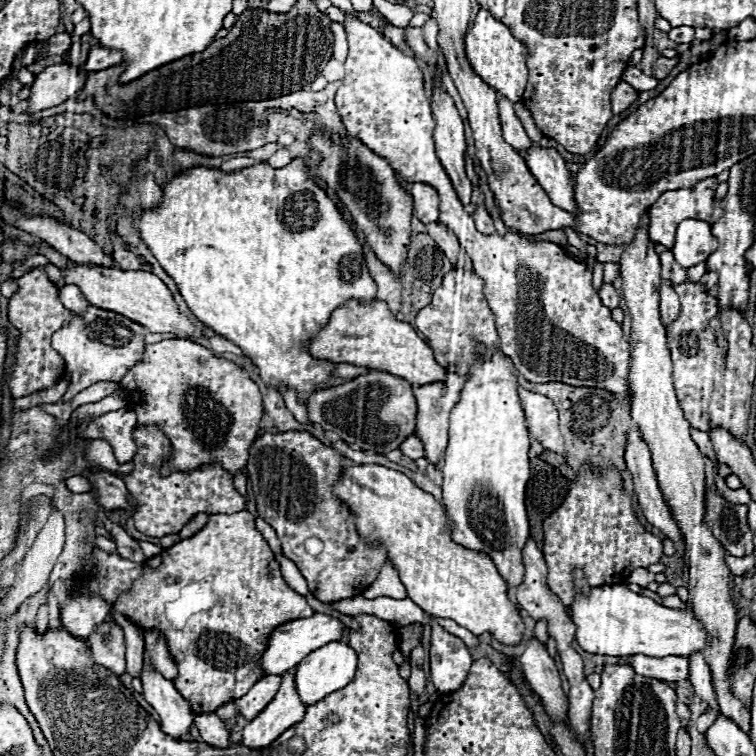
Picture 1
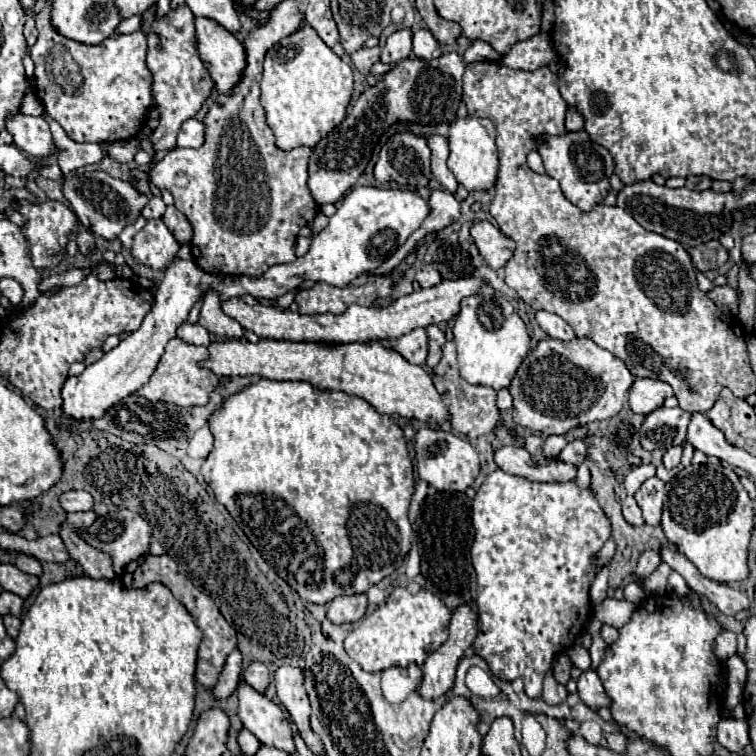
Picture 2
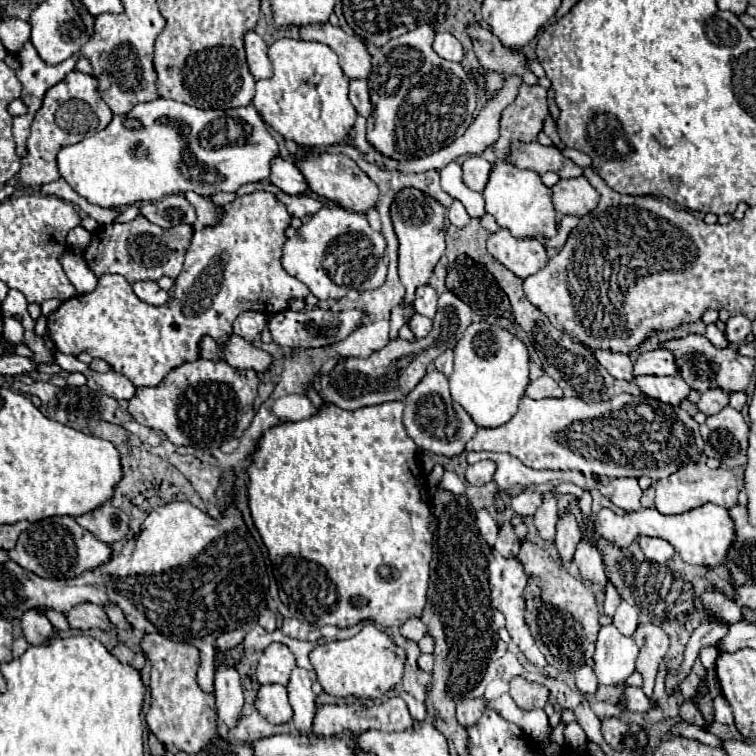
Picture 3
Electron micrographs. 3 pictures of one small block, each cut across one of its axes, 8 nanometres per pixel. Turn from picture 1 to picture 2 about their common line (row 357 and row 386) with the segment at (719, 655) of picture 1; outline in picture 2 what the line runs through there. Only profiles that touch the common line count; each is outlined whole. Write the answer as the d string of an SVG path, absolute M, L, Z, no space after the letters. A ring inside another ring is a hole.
M636 378L628 390L630 394L630 408L636 414L650 414L658 406L664 404L668 396L672 396L672 388L662 380L652 378Z

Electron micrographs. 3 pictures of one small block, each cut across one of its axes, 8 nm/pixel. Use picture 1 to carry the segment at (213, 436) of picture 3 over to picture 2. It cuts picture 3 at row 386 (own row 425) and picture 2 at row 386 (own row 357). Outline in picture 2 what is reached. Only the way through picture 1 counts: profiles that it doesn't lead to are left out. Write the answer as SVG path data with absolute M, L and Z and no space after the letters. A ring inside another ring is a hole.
M172 338L166 346L164 356L158 362L158 368L154 370L150 382L146 386L142 386L136 394L148 398L150 402L170 402L176 406L198 406L198 404L206 404L208 402L208 394L222 382L220 376L212 374L210 370L202 370L196 366L198 360L206 360L208 358L208 350L204 346L192 346L186 344L180 338Z

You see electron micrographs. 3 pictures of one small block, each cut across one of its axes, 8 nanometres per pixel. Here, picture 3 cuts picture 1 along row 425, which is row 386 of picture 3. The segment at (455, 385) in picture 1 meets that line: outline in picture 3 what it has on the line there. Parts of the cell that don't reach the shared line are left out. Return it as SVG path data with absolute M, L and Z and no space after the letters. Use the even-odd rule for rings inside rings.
M438 370L428 372L420 380L420 384L406 396L404 424L406 424L406 430L412 436L412 440L422 450L430 450L434 454L444 454L448 458L462 454L466 442L478 430L478 426L474 424L470 414L460 404L454 404L450 390L448 390L448 378Z

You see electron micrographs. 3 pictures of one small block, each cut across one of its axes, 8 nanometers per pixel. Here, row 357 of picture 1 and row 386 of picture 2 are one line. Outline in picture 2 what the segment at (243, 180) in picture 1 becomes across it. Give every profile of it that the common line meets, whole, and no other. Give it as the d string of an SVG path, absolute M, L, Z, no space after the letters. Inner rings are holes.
M260 378L258 382L246 386L244 390L228 396L224 406L210 416L210 432L214 436L214 448L202 466L202 476L212 488L216 500L226 506L230 516L238 522L246 538L256 546L262 558L284 578L306 602L326 604L340 594L360 594L366 592L372 584L380 582L384 576L392 574L404 560L410 550L412 526L408 522L408 504L414 490L412 464L408 460L408 450L404 442L402 428L392 422L388 414L378 414L362 398L348 396L344 392L320 392L308 382L276 382Z

